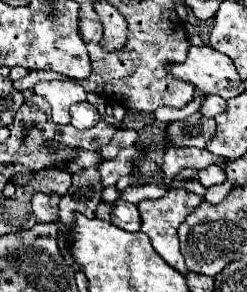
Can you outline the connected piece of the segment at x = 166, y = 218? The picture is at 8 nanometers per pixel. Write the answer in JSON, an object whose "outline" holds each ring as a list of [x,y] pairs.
{"outline":[[[168,190],[166,196],[158,198],[158,200],[142,200],[138,204],[140,216],[142,216],[142,232],[148,234],[148,238],[152,240],[154,250],[172,266],[176,268],[180,274],[186,274],[186,264],[184,258],[180,254],[180,242],[178,242],[178,224],[182,224],[186,220],[186,216],[202,202],[200,196],[186,192],[186,190]]]}

